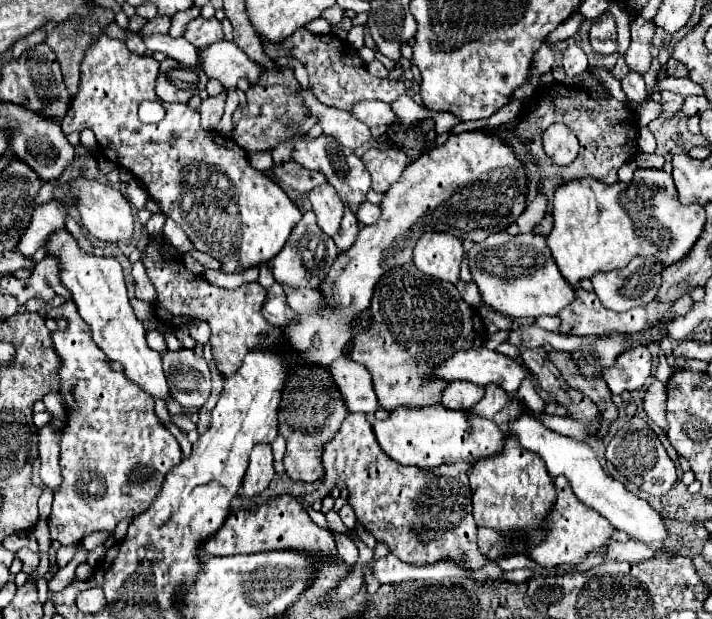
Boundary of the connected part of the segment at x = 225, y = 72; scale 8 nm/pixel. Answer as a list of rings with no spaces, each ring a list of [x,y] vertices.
[[[220,40],[208,48],[198,50],[200,58],[200,70],[208,78],[220,80],[227,90],[227,99],[222,116],[216,130],[222,136],[230,136],[233,130],[232,115],[239,104],[236,93],[238,78],[248,76],[250,82],[256,82],[260,78],[262,68],[252,62],[234,42]]]

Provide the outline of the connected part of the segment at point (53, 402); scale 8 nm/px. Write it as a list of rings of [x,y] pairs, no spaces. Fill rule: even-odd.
[[[48,392],[44,398],[42,398],[46,410],[50,414],[64,414],[66,416],[66,410],[64,410],[64,402],[60,402],[60,394],[58,392]]]

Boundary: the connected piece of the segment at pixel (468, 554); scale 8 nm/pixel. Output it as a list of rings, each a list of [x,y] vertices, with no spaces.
[[[348,414],[336,432],[336,436],[324,444],[322,448],[322,466],[324,476],[312,500],[326,498],[334,488],[348,488],[350,506],[356,512],[356,520],[370,532],[378,542],[386,544],[394,556],[402,562],[410,562],[414,566],[436,564],[442,560],[452,560],[462,568],[480,568],[486,564],[486,558],[478,552],[476,546],[477,524],[472,514],[472,500],[470,500],[470,486],[466,468],[460,464],[444,464],[440,468],[422,470],[416,466],[402,466],[392,462],[378,446],[372,424],[366,420],[364,414]]]

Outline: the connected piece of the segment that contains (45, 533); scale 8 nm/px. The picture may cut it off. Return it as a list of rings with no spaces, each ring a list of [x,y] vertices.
[[[40,520],[34,528],[34,534],[36,534],[36,540],[38,540],[38,546],[40,546],[40,552],[48,554],[52,539],[50,536],[48,524],[44,520]]]

